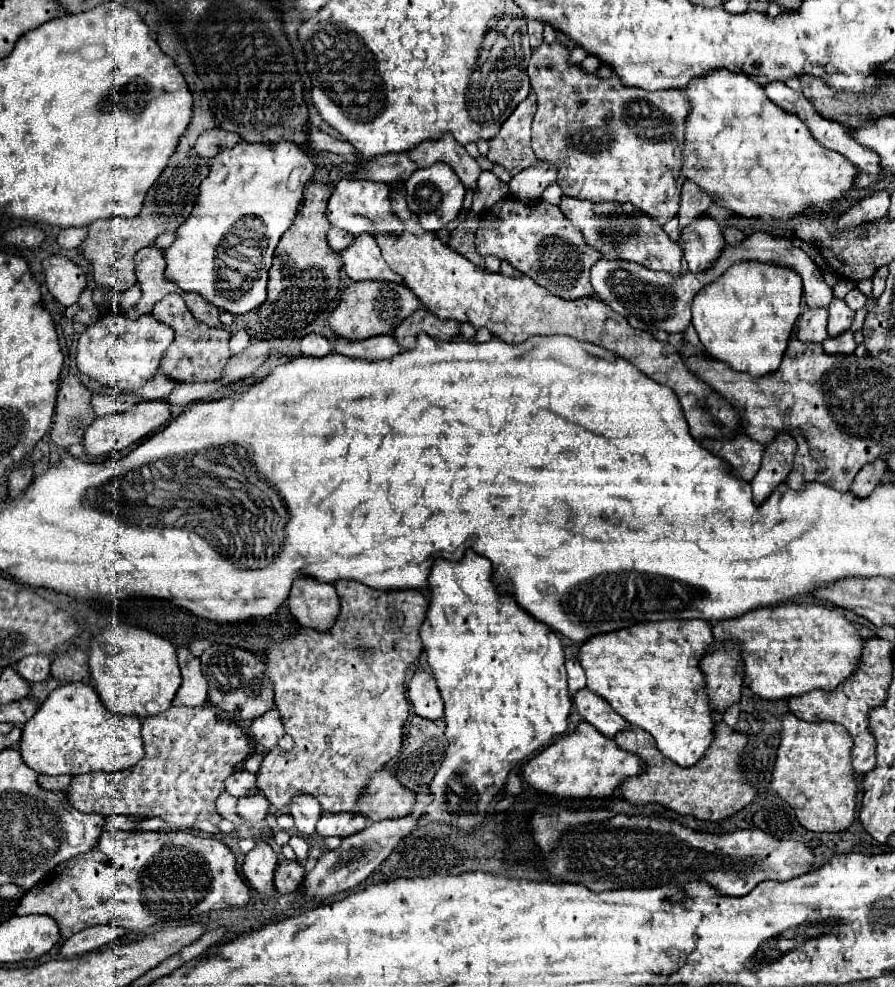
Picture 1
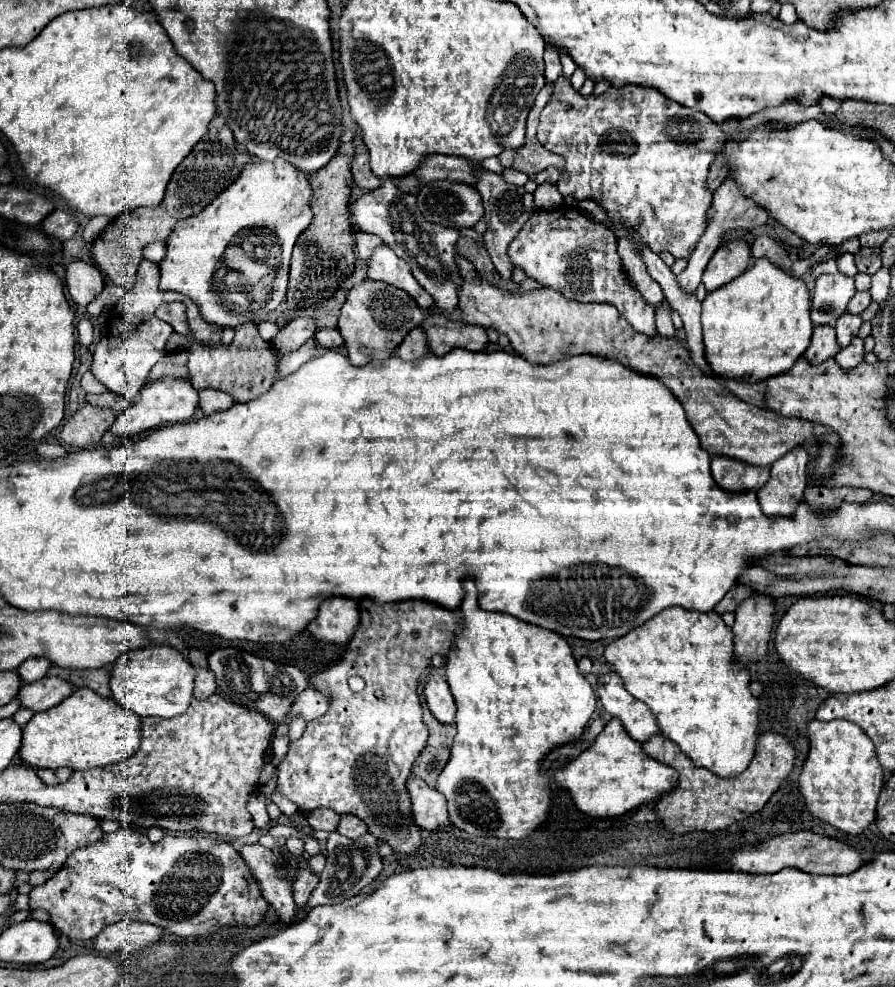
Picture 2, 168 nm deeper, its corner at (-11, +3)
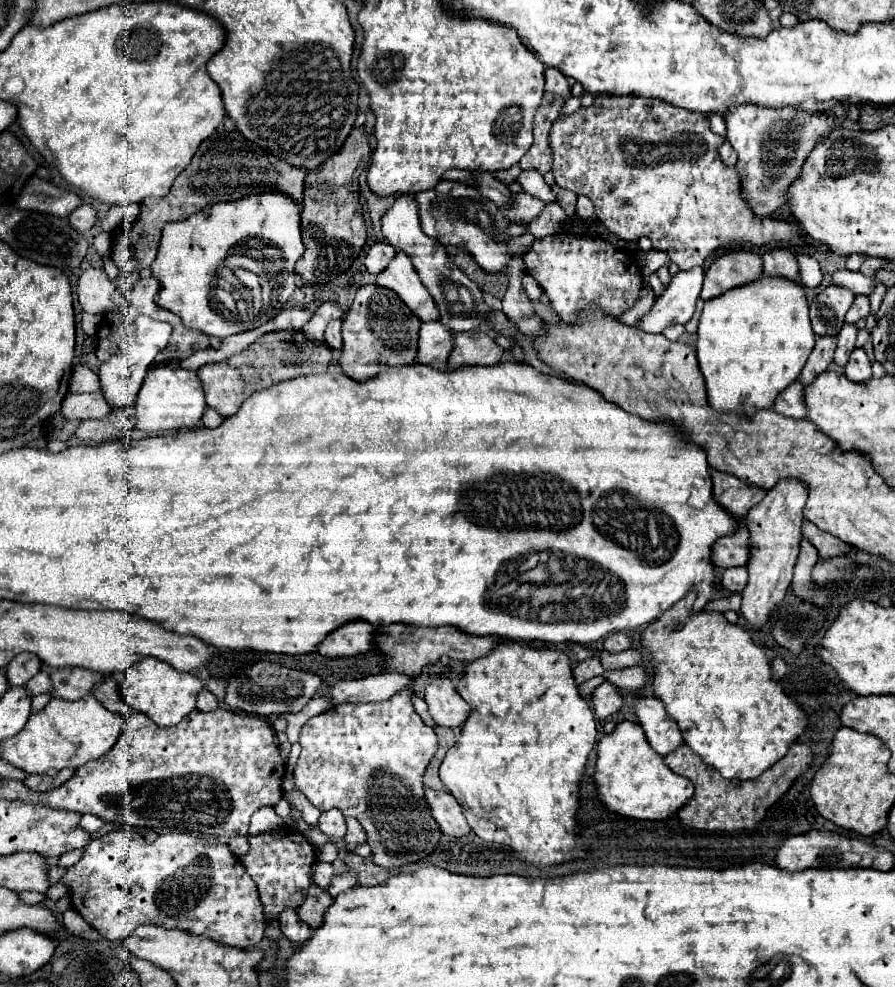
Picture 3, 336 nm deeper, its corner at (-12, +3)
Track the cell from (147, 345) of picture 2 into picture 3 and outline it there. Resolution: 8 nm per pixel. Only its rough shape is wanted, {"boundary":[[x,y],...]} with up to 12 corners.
{"boundary":[[139,316],[99,366],[111,406],[133,406],[171,324]]}

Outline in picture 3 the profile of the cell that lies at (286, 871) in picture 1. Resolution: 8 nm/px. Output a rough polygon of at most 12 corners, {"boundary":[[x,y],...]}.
{"boundary":[[311,884],[297,914],[315,928],[333,902],[327,890]]}

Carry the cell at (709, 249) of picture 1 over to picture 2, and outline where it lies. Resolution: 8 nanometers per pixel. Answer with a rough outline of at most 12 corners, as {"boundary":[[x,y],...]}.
{"boundary":[[746,242],[714,252],[702,282],[714,292],[746,272],[754,256]]}

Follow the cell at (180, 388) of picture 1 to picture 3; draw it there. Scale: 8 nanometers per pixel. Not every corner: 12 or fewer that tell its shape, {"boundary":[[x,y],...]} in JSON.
{"boundary":[[207,408],[201,422],[205,428],[221,424],[223,416],[215,408]]}

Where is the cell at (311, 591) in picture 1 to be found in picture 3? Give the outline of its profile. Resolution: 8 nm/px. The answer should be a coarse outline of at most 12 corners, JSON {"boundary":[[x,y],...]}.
{"boundary":[[351,620],[317,646],[329,658],[371,650],[375,626]]}

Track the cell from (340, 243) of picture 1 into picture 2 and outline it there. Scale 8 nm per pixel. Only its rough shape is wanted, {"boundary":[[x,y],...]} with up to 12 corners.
{"boundary":[[356,234],[358,256],[368,262],[382,244],[374,234]]}

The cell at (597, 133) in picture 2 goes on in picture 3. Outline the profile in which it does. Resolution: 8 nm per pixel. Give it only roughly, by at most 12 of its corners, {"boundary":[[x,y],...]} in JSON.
{"boundary":[[607,94],[551,124],[557,186],[681,270],[801,244],[705,114]]}

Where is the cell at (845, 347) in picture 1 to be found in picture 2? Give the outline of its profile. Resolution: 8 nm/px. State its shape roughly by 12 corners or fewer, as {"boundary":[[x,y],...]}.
{"boundary":[[854,338],[834,360],[846,370],[864,362],[864,342]]}

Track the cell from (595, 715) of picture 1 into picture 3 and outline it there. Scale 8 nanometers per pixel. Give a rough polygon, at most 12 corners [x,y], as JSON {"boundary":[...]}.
{"boundary":[[637,696],[633,712],[657,754],[683,742],[657,698]]}

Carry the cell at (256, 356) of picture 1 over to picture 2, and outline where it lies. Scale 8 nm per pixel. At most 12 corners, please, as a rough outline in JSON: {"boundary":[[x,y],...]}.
{"boundary":[[296,318],[272,340],[276,352],[298,350],[316,334],[314,318]]}

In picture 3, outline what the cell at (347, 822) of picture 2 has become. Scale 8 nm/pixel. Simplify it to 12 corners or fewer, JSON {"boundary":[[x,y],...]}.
{"boundary":[[355,818],[347,820],[345,842],[349,846],[363,844],[367,834]]}

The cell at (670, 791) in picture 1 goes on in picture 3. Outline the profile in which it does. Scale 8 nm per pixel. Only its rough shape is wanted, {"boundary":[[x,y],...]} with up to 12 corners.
{"boundary":[[793,742],[757,780],[715,780],[687,744],[665,764],[691,774],[693,798],[677,818],[689,828],[753,828],[811,764]]}

